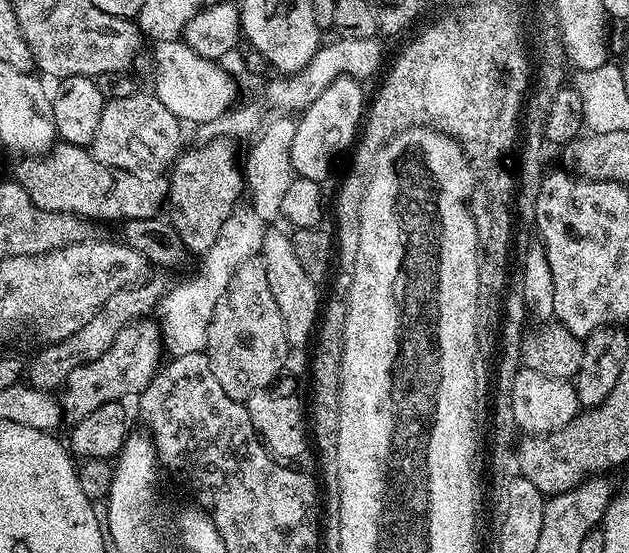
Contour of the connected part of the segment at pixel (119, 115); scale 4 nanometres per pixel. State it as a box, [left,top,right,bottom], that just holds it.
[91,91,182,171]

